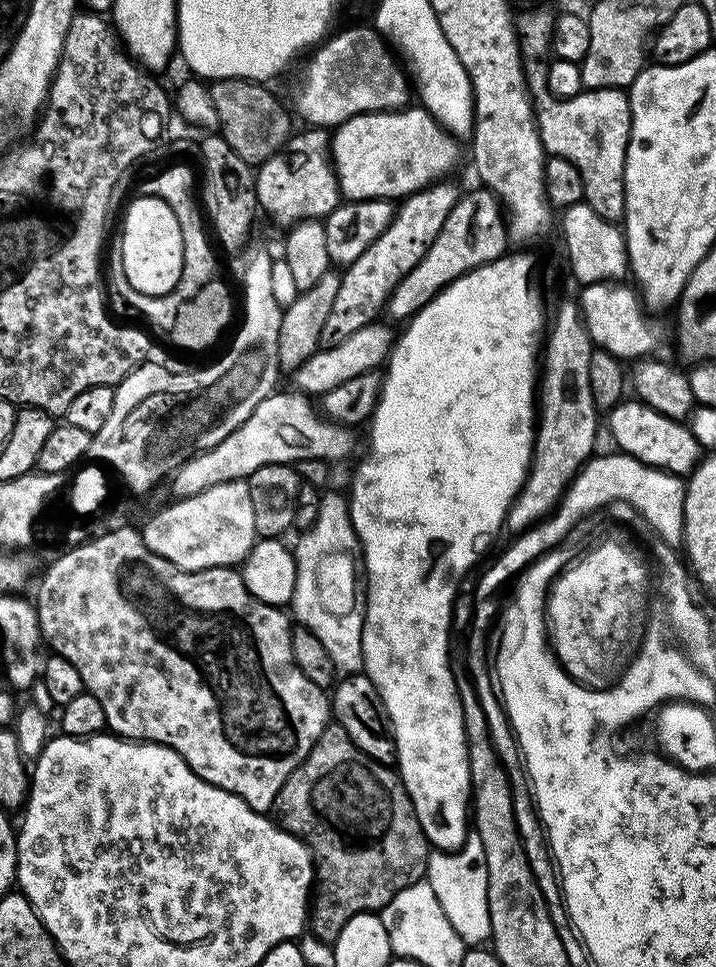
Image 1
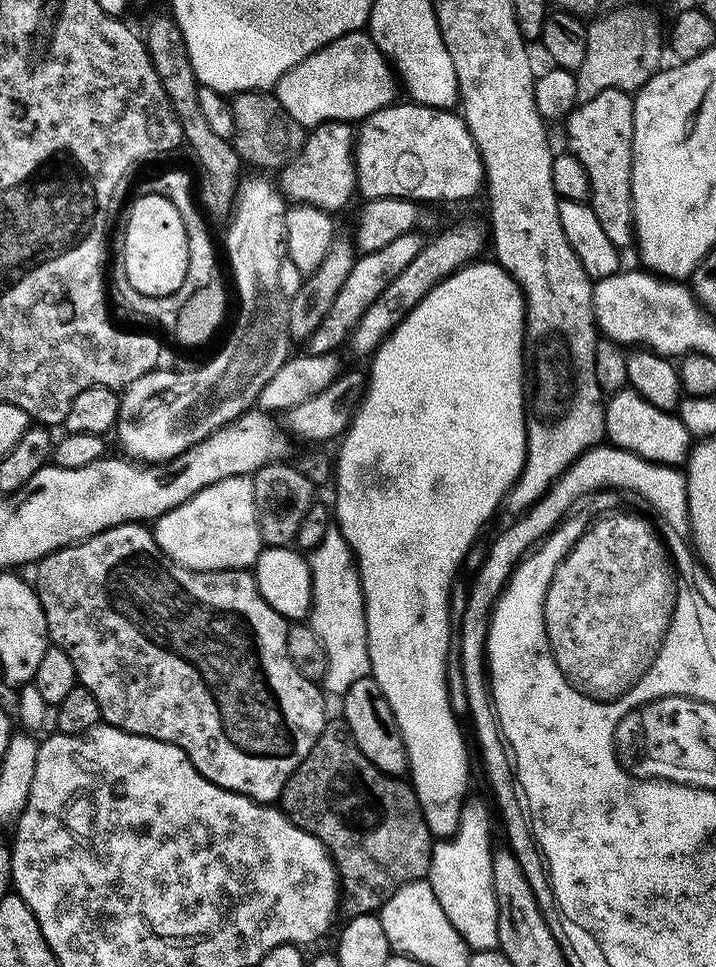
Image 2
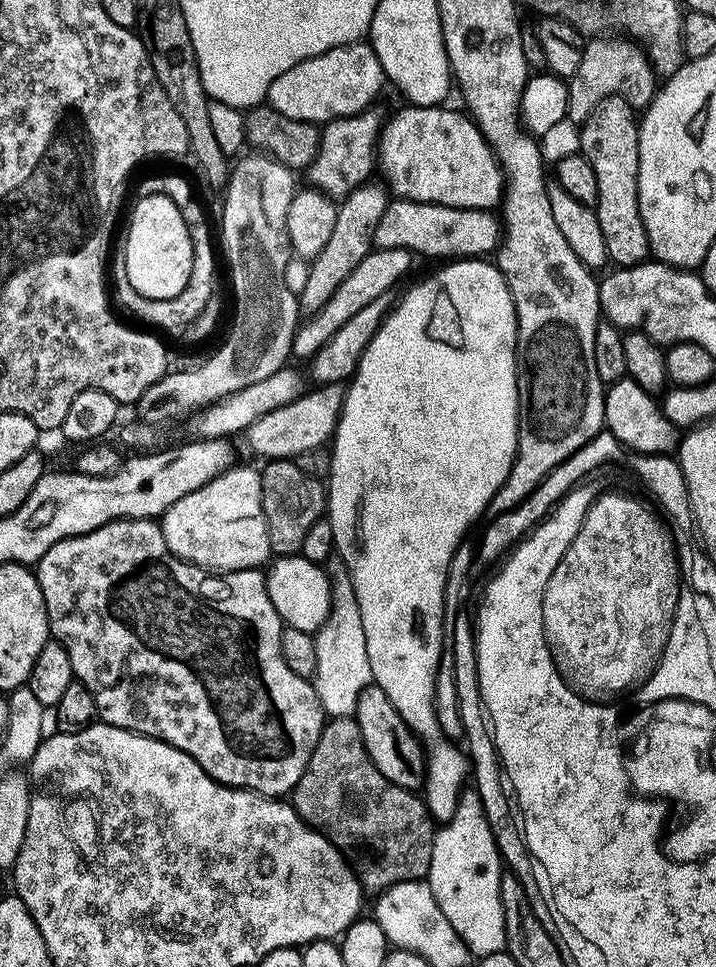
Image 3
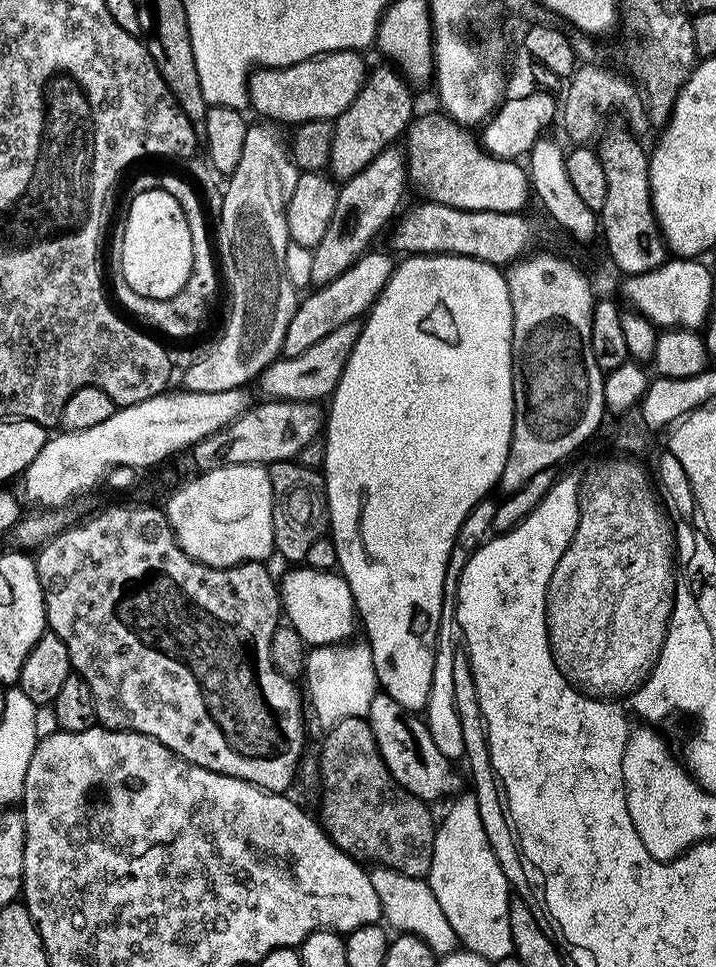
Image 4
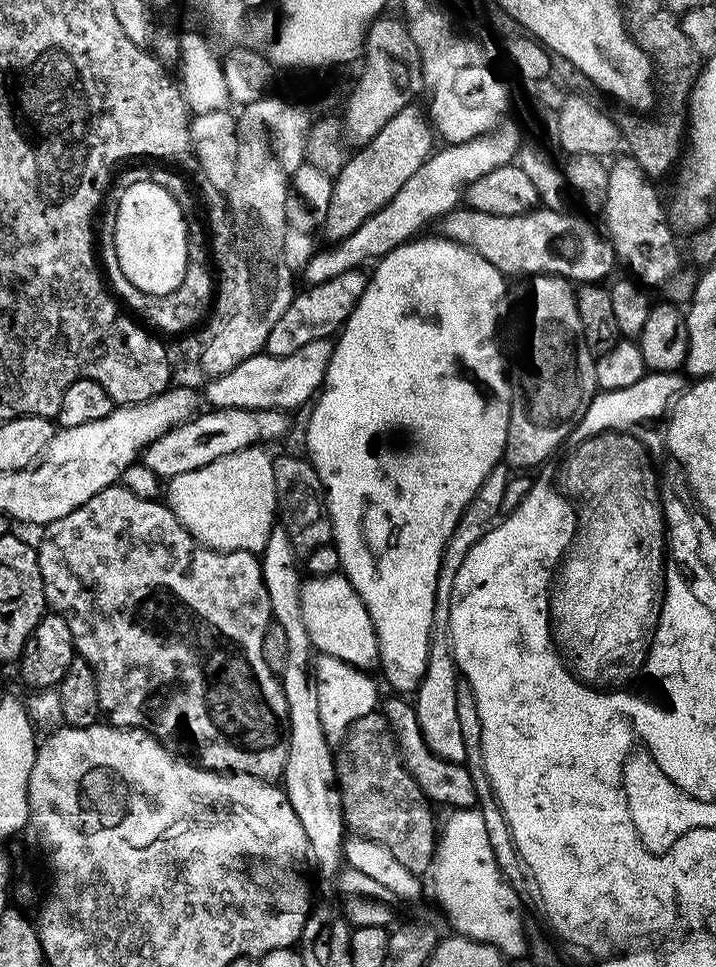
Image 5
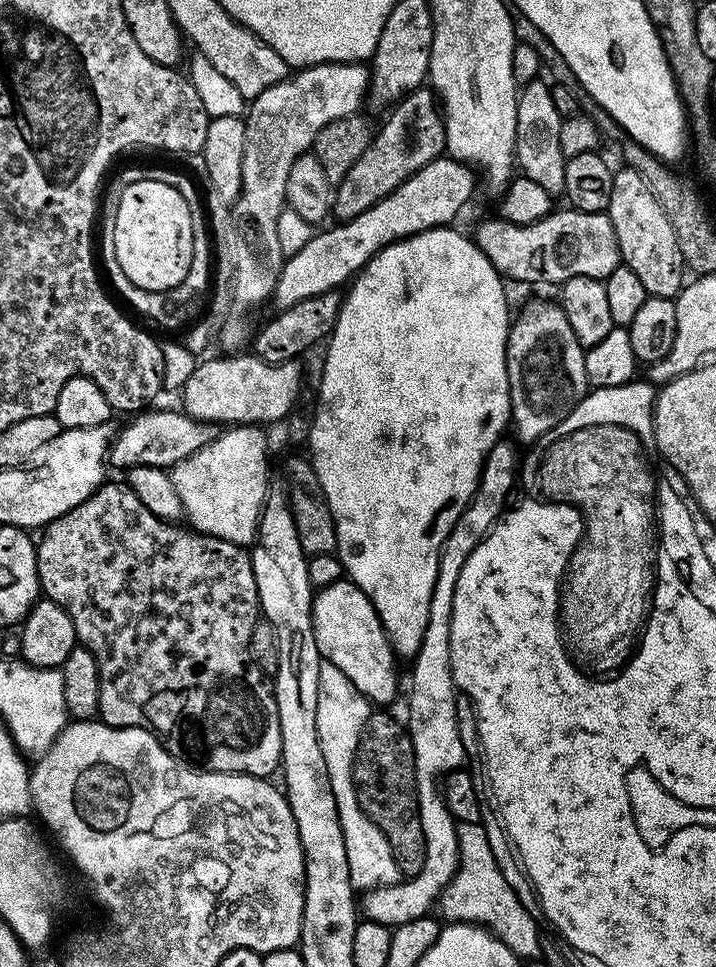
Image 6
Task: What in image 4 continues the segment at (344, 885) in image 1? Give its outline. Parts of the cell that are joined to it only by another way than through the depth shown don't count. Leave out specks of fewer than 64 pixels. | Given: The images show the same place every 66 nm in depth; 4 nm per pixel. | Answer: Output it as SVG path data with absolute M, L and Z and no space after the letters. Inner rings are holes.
M342 716L329 728L320 748L318 815L328 839L354 860L392 868L407 876L427 877L438 827L428 809L431 807L407 792L386 770L365 717Z

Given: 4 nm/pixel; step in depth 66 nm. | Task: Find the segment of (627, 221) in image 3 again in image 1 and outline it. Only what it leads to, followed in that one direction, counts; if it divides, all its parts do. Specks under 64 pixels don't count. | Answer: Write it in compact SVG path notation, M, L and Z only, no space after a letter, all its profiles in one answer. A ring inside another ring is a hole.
M544 8L537 12L524 12L521 16L519 13L515 17L520 55L524 59L524 78L534 101L540 141L548 156L566 158L566 162L574 162L574 166L578 166L584 187L583 203L589 204L594 214L611 222L623 221L626 146L632 125L627 91L622 88L593 88L582 90L565 100L552 95L548 91L548 64L536 59L549 55L553 19L553 13Z

